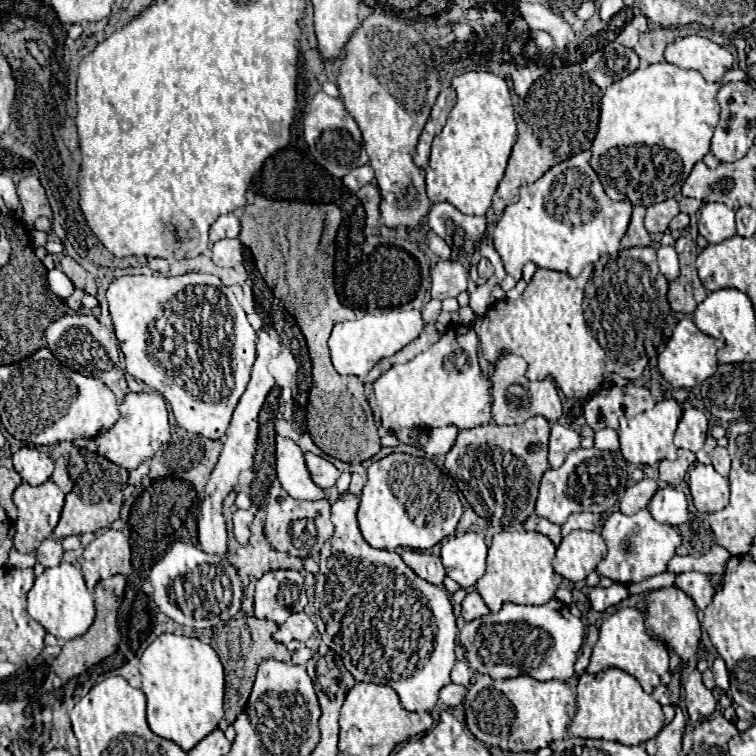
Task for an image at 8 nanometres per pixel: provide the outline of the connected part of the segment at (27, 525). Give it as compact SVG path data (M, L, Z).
M51 479L37 487L33 487L29 483L21 483L13 493L13 501L19 509L19 519L15 523L15 535L13 535L13 549L19 553L31 553L57 527L63 505L65 505L65 493Z

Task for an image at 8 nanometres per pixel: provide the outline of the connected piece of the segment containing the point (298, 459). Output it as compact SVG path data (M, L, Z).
M277 437L277 479L293 499L303 501L327 499L327 491L313 483L299 445L283 437Z

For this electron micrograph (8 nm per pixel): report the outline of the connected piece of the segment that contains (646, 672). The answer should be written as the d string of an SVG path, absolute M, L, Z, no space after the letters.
M621 607L615 613L611 613L599 627L599 641L591 653L587 673L599 673L607 667L617 667L633 675L641 683L645 693L653 693L653 689L661 685L661 675L669 671L669 655L663 643L647 631L645 619L645 611L637 607Z

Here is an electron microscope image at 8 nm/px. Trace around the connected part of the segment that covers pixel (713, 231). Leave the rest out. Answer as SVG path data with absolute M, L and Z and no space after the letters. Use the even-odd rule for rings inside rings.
M705 203L699 215L699 235L709 243L721 243L735 235L735 211L723 203Z

